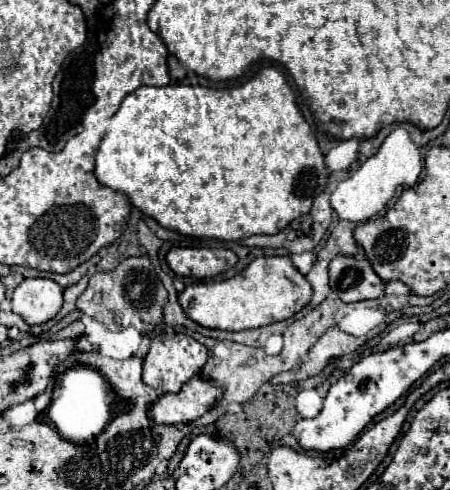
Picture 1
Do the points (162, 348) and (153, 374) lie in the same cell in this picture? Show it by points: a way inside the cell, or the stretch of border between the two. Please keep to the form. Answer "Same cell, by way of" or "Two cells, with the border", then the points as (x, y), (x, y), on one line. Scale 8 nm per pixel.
Same cell, by way of (160, 358), (148, 366)

